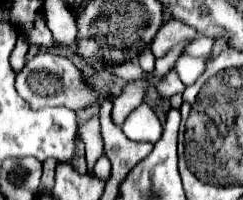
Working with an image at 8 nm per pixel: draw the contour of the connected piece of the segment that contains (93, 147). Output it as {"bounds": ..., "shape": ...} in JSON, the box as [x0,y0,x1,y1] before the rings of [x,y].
{"bounds":[77,117,103,169],"shape":[[[91,117],[89,121],[85,121],[79,131],[77,131],[79,139],[85,145],[85,157],[87,157],[87,167],[91,169],[93,163],[101,157],[103,153],[103,139],[101,139],[101,125],[99,125],[99,117]]]}

